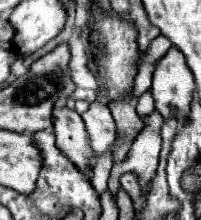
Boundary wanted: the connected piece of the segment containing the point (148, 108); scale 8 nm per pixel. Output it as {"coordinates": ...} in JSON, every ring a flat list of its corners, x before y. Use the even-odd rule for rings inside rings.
{"coordinates":[[149,90,138,99,136,111,137,114,139,114,139,117,143,118,143,116,148,116,154,110,154,99,152,97,151,91]]}

